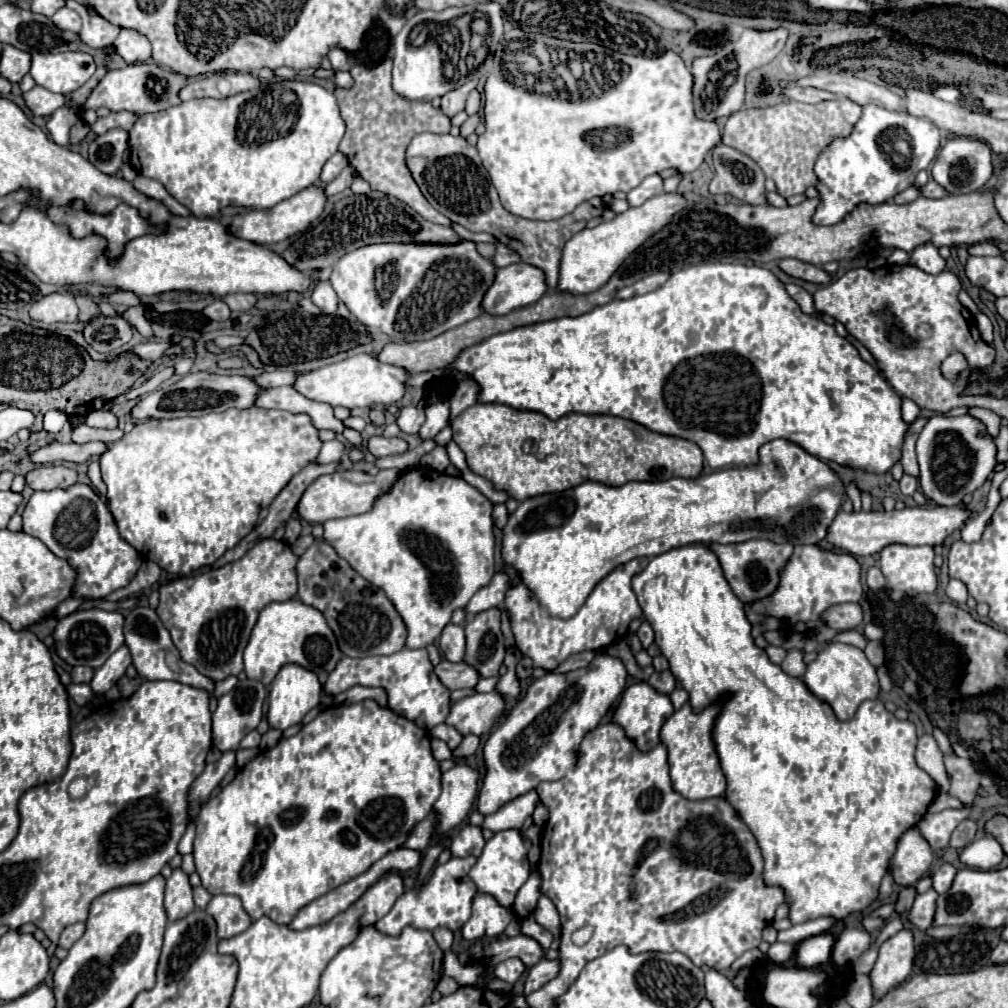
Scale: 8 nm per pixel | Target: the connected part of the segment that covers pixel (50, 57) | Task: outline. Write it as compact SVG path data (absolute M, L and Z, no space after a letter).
M82 51L68 53L34 53L30 75L36 85L52 91L68 95L82 87L96 71L96 63L92 55Z

